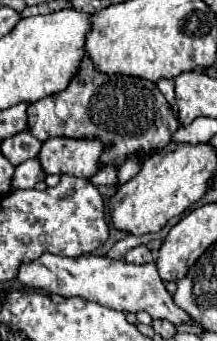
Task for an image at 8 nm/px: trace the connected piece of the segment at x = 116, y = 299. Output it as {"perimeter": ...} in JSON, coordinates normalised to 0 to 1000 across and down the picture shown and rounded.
{"perimeter":[[[203,742],[194,754],[175,754],[166,765],[129,771],[129,777],[101,777],[92,795],[83,795],[83,824],[129,842],[129,848],[203,848],[221,859],[258,859],[258,865],[286,865],[286,871],[332,871],[332,865],[369,865],[387,877],[442,877],[461,883],[461,894],[479,889],[488,900],[516,900],[516,906],[553,906],[571,918],[636,918],[636,912],[682,912],[710,935],[774,935],[783,947],[802,953],[839,953],[839,947],[866,947],[866,953],[912,953],[912,941],[894,941],[848,906],[829,906],[802,883],[793,883],[793,865],[765,859],[765,842],[747,830],[747,818],[728,812],[728,795],[719,795],[719,777],[710,771],[682,771],[682,777],[599,777],[581,765],[525,765],[507,754],[442,754],[442,748],[378,748],[378,754],[267,754],[267,748],[240,748],[240,742]]]}

